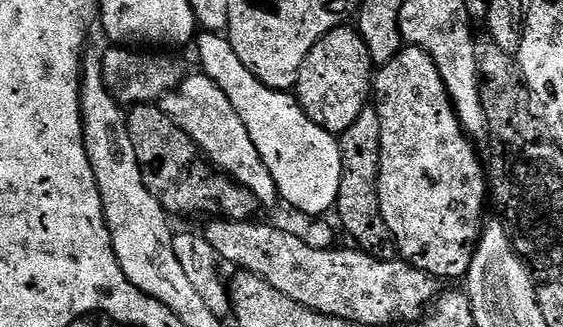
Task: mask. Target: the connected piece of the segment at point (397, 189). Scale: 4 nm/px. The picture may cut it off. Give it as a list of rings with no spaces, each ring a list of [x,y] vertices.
[[[405,47],[376,70],[375,108],[381,128],[379,207],[400,260],[438,279],[464,278],[486,220],[485,169],[427,51]]]

